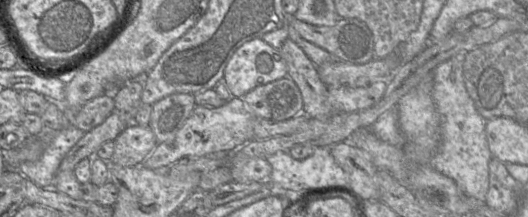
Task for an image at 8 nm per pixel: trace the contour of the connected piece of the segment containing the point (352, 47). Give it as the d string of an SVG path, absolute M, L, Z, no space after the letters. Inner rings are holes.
M288 16L288 25L337 59L362 65L375 58L373 35L357 18L340 18L332 26L318 26Z

